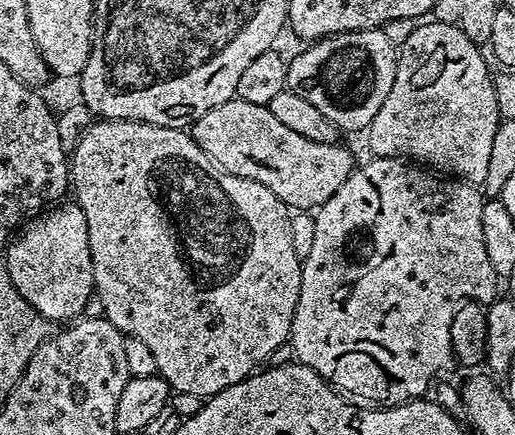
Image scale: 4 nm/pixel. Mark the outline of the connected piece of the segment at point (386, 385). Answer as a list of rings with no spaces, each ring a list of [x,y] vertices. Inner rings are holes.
[[[370,157],[370,162],[365,162],[354,169],[353,174],[339,188],[339,192],[335,192],[335,196],[331,196],[331,200],[327,200],[319,207],[315,214],[315,241],[311,243],[311,252],[303,259],[301,263],[301,287],[299,288],[299,304],[295,304],[295,316],[291,324],[291,332],[289,333],[288,343],[293,346],[293,357],[301,365],[311,368],[315,372],[319,372],[319,376],[323,376],[323,380],[329,383],[341,397],[345,398],[352,406],[358,406],[364,410],[386,410],[392,406],[398,406],[404,402],[415,402],[426,397],[425,394],[429,390],[429,385],[433,382],[433,377],[440,370],[445,370],[449,366],[449,361],[454,361],[453,346],[451,340],[451,326],[455,319],[455,314],[462,305],[467,302],[476,302],[480,304],[488,304],[498,297],[497,285],[499,279],[495,268],[491,268],[491,259],[487,257],[487,248],[483,245],[483,208],[486,199],[483,197],[482,191],[476,185],[470,184],[464,180],[454,180],[449,176],[438,176],[436,173],[430,172],[428,169],[422,168],[417,164],[410,164],[408,161],[399,158],[378,158]]]

